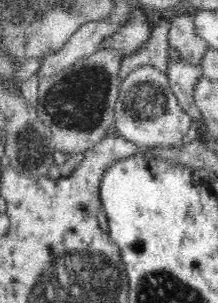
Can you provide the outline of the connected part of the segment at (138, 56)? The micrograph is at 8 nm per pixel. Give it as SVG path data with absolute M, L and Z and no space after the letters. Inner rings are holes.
M169 20L160 21L158 26L151 30L147 41L143 42L134 54L123 57L120 63L120 73L118 73L121 82L131 71L144 65L156 67L167 77L169 29Z

